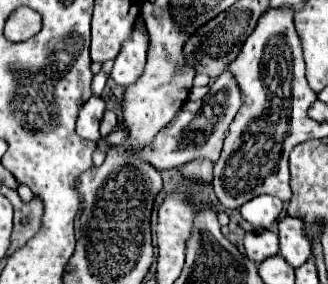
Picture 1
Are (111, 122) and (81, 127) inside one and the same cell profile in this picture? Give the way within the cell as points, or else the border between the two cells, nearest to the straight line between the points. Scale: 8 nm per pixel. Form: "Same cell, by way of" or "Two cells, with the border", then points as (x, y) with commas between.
Two cells, with the border (103, 138), (101, 137), (99, 127), (102, 118), (104, 117), (105, 111), (109, 107)

